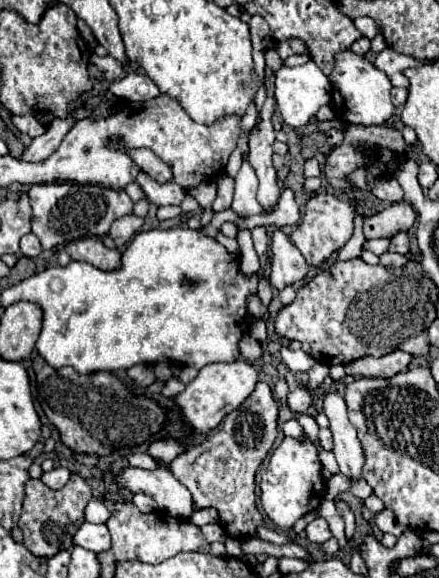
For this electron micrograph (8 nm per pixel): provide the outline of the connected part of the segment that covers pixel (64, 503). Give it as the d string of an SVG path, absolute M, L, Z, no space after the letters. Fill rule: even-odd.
M73 474L61 490L51 490L41 480L27 480L23 512L17 524L25 536L23 546L35 556L43 556L43 558L51 558L59 550L71 550L73 534L77 532L79 524L85 520L83 510L89 500L91 500L91 486L77 474Z

